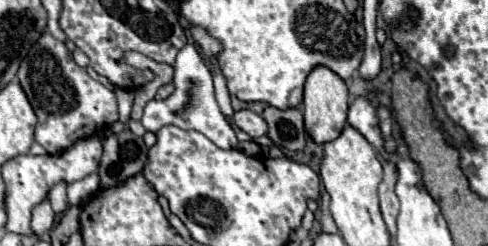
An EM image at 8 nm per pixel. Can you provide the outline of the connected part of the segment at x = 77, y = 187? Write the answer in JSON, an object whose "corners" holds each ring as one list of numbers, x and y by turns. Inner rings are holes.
{"corners":[[96,172,94,174,88,174,86,178,82,178,78,182,72,182,68,186,68,202,70,204,82,204,82,200,88,198,88,196,92,196,98,188,100,188,98,174]]}

